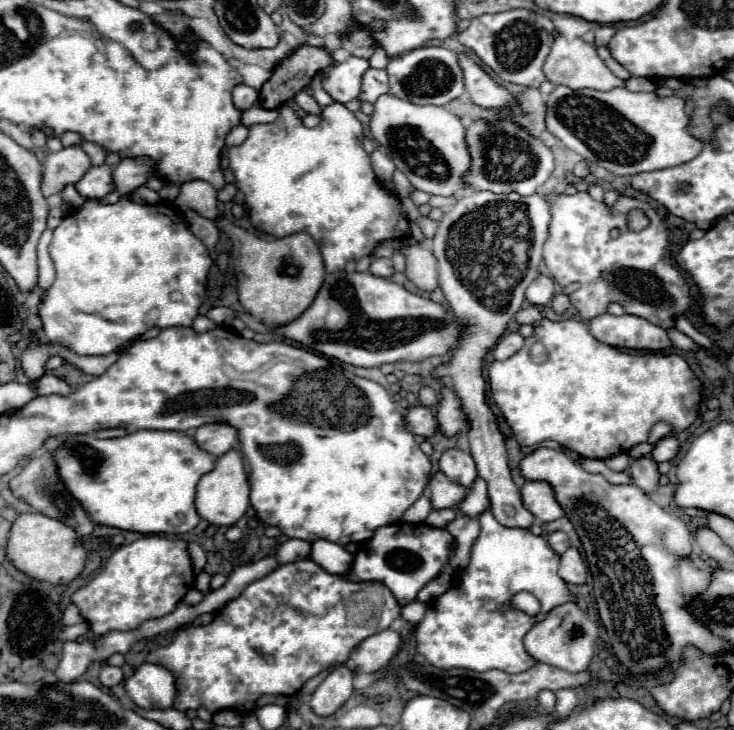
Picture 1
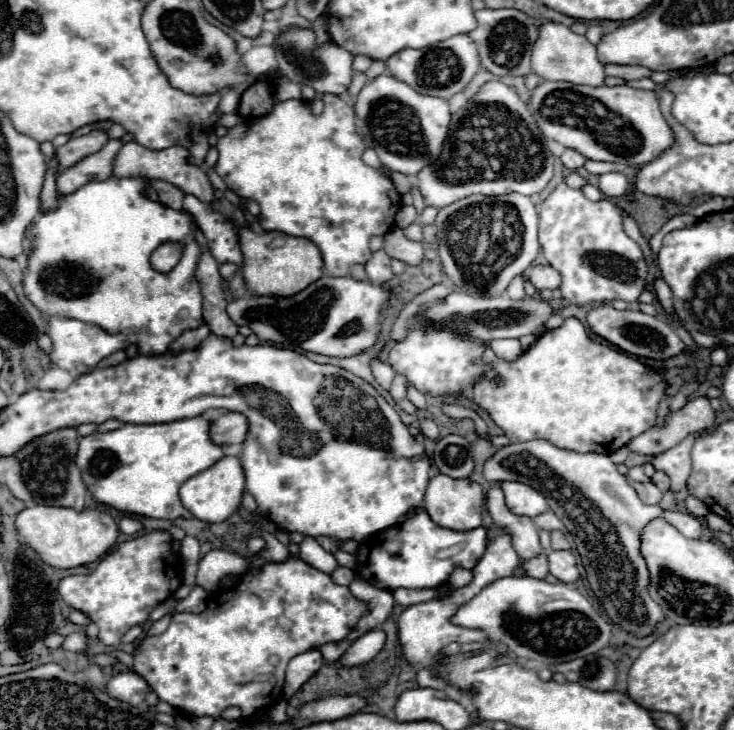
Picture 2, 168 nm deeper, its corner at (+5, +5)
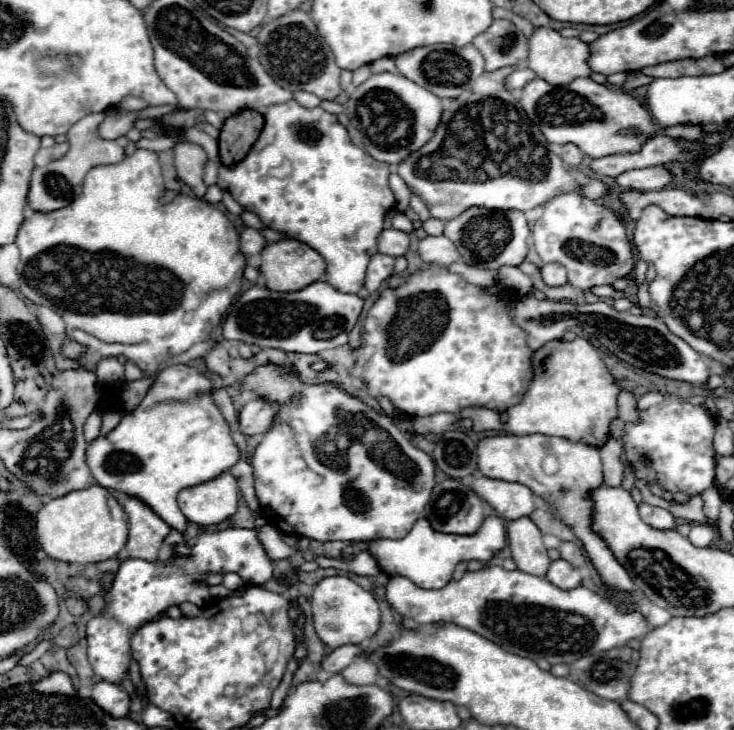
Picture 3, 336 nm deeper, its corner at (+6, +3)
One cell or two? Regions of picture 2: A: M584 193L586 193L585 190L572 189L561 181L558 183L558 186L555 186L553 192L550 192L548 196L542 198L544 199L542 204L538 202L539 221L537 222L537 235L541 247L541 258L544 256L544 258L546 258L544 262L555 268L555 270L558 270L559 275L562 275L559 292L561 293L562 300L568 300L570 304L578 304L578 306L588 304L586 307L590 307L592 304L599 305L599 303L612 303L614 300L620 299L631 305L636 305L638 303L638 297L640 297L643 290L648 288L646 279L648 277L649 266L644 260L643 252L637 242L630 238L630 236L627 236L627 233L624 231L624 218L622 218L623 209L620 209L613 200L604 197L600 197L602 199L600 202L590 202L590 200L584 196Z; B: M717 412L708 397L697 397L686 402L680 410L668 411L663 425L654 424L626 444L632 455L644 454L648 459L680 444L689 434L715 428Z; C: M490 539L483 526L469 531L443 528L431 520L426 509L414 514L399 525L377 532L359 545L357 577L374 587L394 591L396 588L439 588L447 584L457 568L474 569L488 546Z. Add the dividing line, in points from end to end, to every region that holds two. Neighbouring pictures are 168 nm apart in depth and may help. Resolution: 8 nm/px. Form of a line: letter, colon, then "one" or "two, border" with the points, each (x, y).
A: one
B: one
C: one

